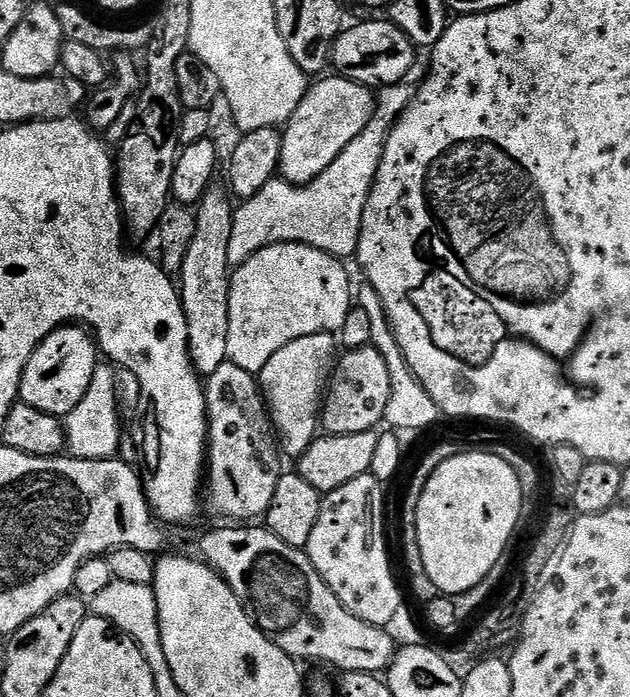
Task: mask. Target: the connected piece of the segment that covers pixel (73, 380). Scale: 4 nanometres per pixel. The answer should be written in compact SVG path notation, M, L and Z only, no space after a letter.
M83 327L56 328L34 350L22 374L19 399L34 406L34 410L67 418L70 410L74 410L74 406L86 398L86 390L90 390L90 378L94 378L97 363L98 345Z

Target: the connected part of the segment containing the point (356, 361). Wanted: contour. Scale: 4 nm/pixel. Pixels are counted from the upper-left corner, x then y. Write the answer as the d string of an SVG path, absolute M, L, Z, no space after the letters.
M371 346L347 349L333 367L326 395L322 401L323 431L329 436L341 436L342 434L362 434L379 429L378 426L382 424L386 414L386 402L390 402L390 370L382 354L378 354L378 350Z

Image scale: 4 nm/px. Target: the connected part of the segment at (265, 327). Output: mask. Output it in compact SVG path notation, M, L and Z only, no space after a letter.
M268 244L262 250L255 252L245 264L239 265L231 273L230 334L226 338L226 350L228 351L228 360L231 364L242 366L242 370L258 374L264 369L266 362L270 362L270 358L274 358L274 354L278 354L278 350L282 350L282 346L286 346L298 338L306 338L310 334L322 334L323 332L339 333L342 322L346 322L346 314L354 306L354 284L352 288L351 282L348 281L348 272L340 264L343 263L337 257L326 254L314 246L306 246L305 244Z

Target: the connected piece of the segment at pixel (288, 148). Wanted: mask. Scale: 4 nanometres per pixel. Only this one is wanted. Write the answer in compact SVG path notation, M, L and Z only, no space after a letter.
M339 74L331 75L317 79L309 87L298 110L294 110L288 123L283 125L278 172L290 184L299 186L318 178L318 174L322 174L322 170L326 170L330 162L334 162L334 158L338 158L338 154L342 154L362 130L366 130L366 122L370 122L376 108L373 89Z

